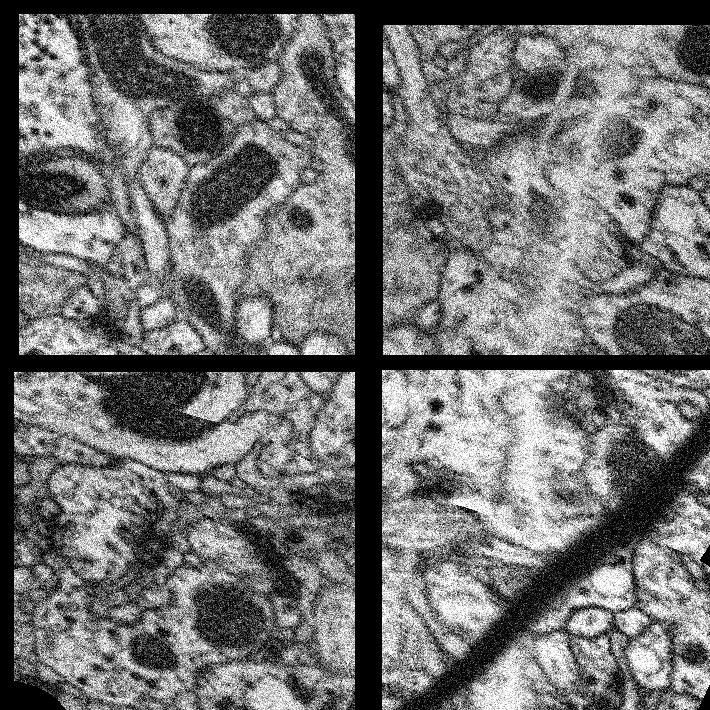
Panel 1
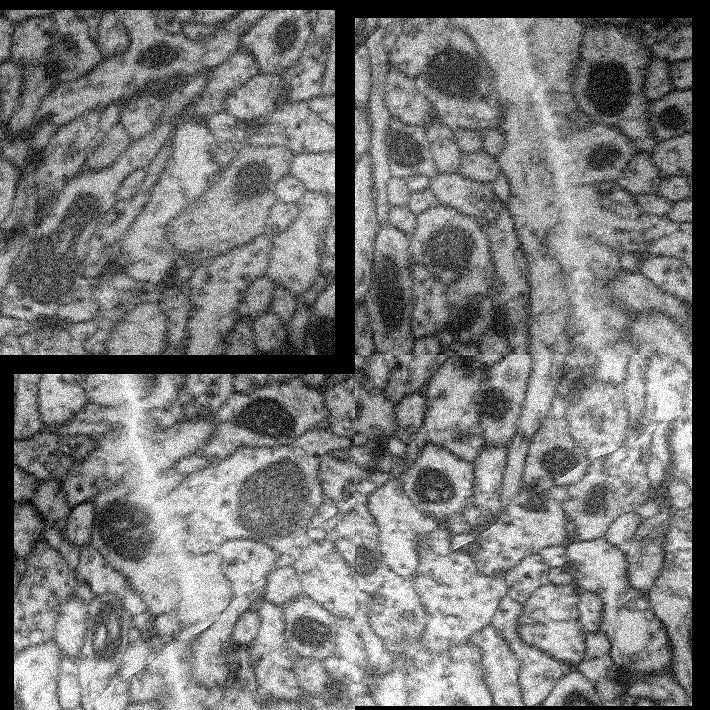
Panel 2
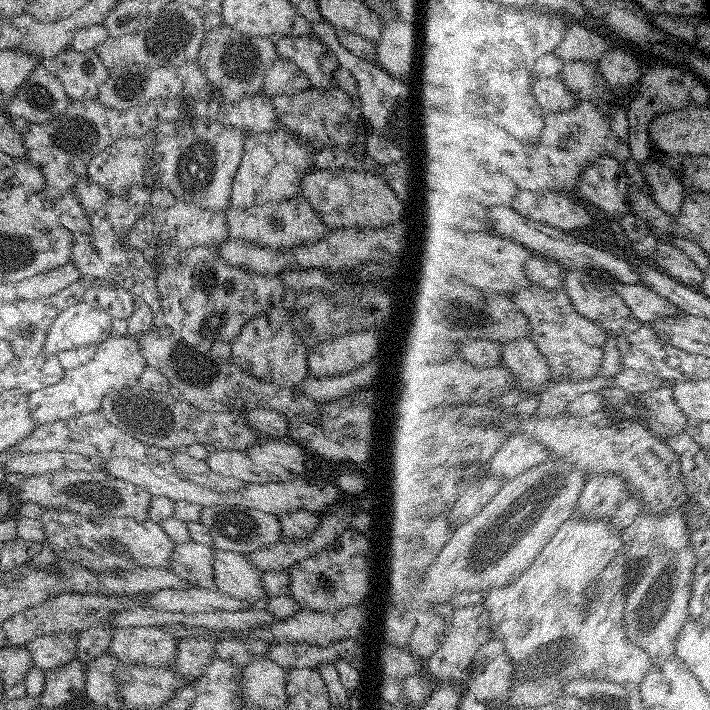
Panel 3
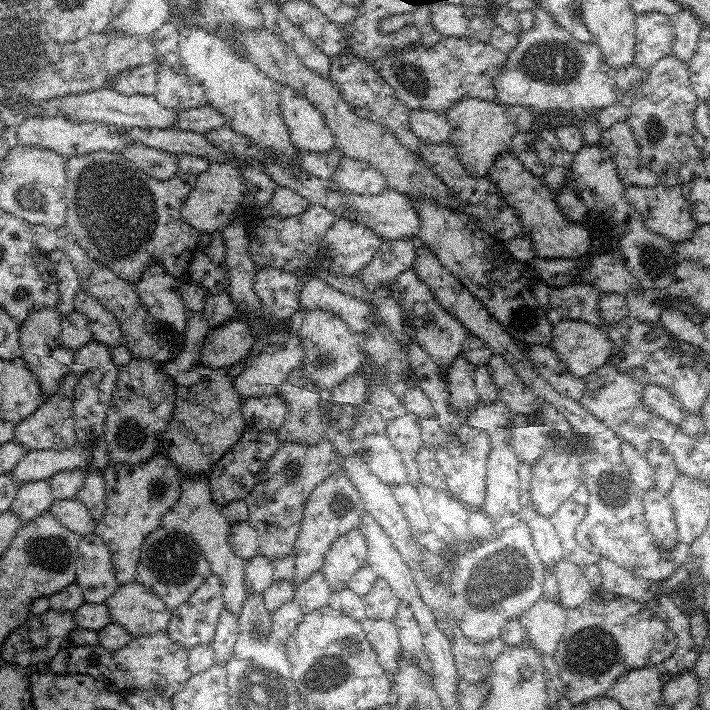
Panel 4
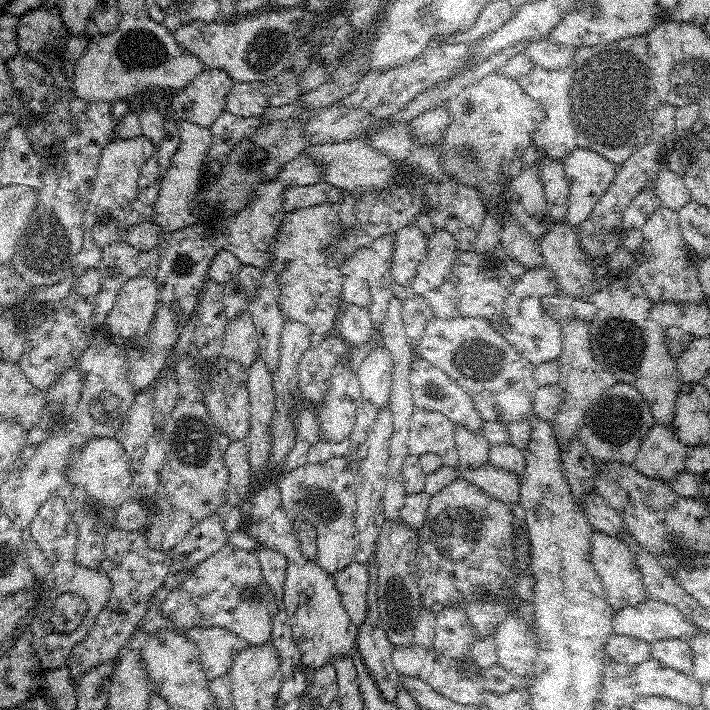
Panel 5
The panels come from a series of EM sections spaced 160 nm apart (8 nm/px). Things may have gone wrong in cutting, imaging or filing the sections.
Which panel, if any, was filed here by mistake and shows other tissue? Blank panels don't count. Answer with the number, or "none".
1

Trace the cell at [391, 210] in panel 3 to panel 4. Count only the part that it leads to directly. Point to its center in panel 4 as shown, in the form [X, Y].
[583, 348]

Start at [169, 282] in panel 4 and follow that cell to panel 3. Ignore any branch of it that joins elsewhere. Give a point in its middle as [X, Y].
[487, 677]

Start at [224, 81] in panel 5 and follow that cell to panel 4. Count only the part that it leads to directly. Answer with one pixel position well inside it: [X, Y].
[482, 129]

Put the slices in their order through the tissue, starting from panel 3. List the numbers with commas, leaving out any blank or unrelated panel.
3, 2, 5, 4

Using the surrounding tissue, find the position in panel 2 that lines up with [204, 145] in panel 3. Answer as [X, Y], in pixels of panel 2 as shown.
[416, 469]

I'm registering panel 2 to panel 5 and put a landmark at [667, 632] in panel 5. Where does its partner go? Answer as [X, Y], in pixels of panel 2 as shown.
[625, 347]

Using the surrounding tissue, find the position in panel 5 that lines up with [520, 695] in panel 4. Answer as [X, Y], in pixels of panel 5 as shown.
[314, 618]

